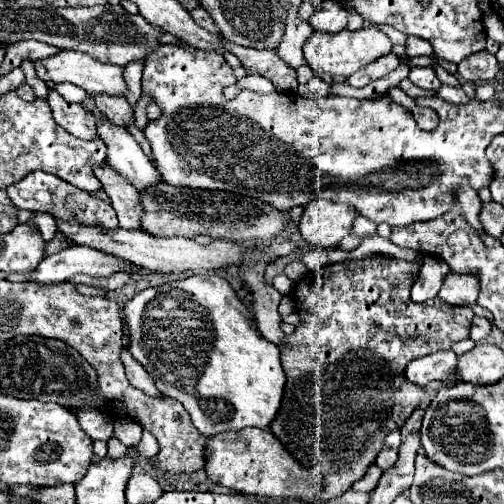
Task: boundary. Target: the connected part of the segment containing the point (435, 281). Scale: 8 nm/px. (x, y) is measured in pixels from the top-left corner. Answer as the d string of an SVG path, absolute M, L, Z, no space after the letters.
M424 256L424 266L420 268L420 278L414 282L410 298L412 302L426 302L430 298L436 298L436 290L440 290L440 280L444 274L448 274L448 266L440 262L440 258Z

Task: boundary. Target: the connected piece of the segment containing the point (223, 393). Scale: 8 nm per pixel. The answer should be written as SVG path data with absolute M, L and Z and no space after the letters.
M196 274L158 288L146 288L126 302L124 322L128 326L128 350L132 356L150 374L160 394L182 402L198 432L214 436L246 426L270 426L282 404L286 384L286 374L278 356L280 350L258 334L252 312L238 300L234 288L224 278L214 274Z

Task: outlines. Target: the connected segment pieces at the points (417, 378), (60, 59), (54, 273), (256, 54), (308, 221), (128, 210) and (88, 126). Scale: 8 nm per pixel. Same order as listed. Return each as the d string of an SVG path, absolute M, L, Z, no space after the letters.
M442 350L442 352L416 358L406 364L404 378L416 386L426 386L432 380L450 382L452 370L456 366L456 358L458 356L452 354L452 350Z
M62 50L62 52L54 54L52 58L36 60L34 70L36 70L38 78L44 82L70 82L70 84L84 88L88 94L104 94L106 92L112 96L126 96L126 82L122 76L122 68L112 66L112 64L100 64L98 60L90 58L88 54Z
M72 246L44 258L40 266L32 270L32 276L36 284L52 284L52 282L64 282L66 278L74 274L106 278L116 272L128 272L128 274L140 274L140 276L158 274L158 270L134 266L128 260L116 258L112 254L104 254L100 250L92 250L88 246Z
M220 37L224 46L236 54L244 68L252 68L252 70L260 72L262 76L266 76L268 80L272 80L278 92L294 94L294 90L298 88L296 70L292 70L284 60L280 60L276 50L268 50L268 52L266 50L246 50L246 48Z
M312 200L300 220L302 238L314 248L336 246L344 236L350 234L352 222L358 214L350 210L346 204L328 202L328 200Z
M108 160L104 162L104 166L94 166L92 172L100 180L104 192L108 194L110 204L118 214L120 226L134 228L134 230L142 228L140 226L140 194L138 194L138 190L124 176L116 174L116 170L108 164Z
M50 90L48 96L48 104L52 108L54 120L64 126L72 136L82 138L82 140L92 140L96 138L96 124L94 124L94 116L84 110L80 104L70 104L66 102L58 92Z

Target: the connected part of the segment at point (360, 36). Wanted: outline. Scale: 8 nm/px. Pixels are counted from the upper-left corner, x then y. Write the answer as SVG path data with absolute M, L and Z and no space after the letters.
M366 26L366 28L354 30L354 32L352 30L342 30L338 34L328 34L328 32L314 30L312 36L308 38L308 42L304 44L304 58L306 58L306 64L312 68L314 74L330 72L332 76L348 78L360 66L366 66L366 64L378 60L380 56L388 54L390 50L392 50L390 38L374 26Z

